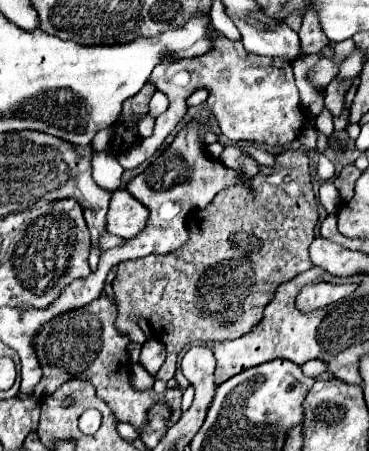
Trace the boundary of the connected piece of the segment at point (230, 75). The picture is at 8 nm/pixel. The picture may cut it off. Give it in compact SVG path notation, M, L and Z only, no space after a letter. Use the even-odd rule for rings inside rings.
M222 35L214 41L214 45L216 47L202 57L184 59L178 63L162 63L154 69L150 83L154 83L168 97L169 106L166 113L155 119L153 134L148 139L140 139L138 145L118 157L124 169L136 169L162 147L166 137L184 119L186 99L200 87L210 91L208 107L214 113L222 133L230 141L256 141L272 147L284 147L298 137L304 121L304 109L296 95L292 61L246 53L240 41L230 41ZM162 127L166 131L162 131Z

